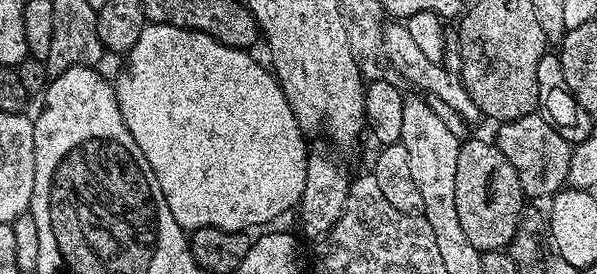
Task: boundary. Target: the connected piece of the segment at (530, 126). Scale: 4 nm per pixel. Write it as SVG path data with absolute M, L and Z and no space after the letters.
M542 114L522 116L516 120L504 120L498 125L498 128L499 133L493 136L493 143L499 147L501 154L505 154L505 158L509 158L509 163L513 166L513 170L517 170L517 179L521 181L521 190L524 197L545 196L545 198L551 198L567 184L573 146L568 140L561 138L561 134L557 134L555 127Z

